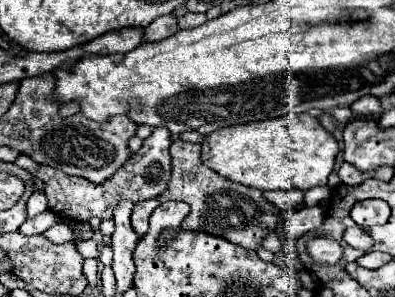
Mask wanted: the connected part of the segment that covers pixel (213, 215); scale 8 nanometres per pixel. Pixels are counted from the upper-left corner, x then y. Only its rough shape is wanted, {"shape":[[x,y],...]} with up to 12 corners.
{"shape":[[174,140],[172,178],[134,204],[138,236],[168,200],[190,204],[186,230],[256,252],[282,214],[262,190],[202,164],[200,144]]}

